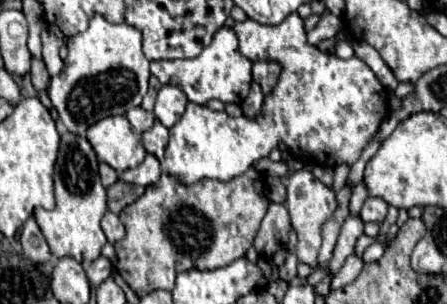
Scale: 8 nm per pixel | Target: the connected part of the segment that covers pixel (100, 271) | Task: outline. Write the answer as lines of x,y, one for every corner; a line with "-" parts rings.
99,257
99,259
95,259
89,267
87,267
87,277
89,277
89,281
91,281
91,285
101,285
107,277
111,277
111,273
113,273
113,265
111,265
111,261
107,259
107,257

